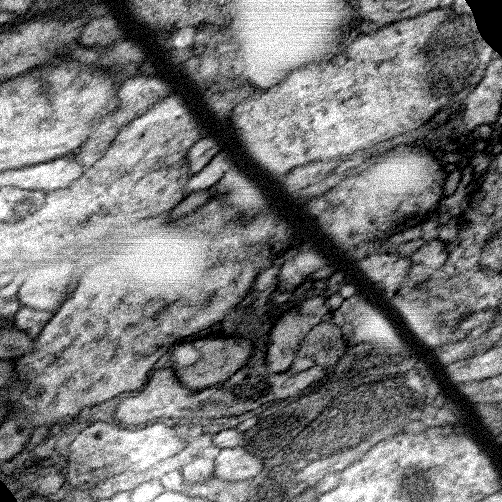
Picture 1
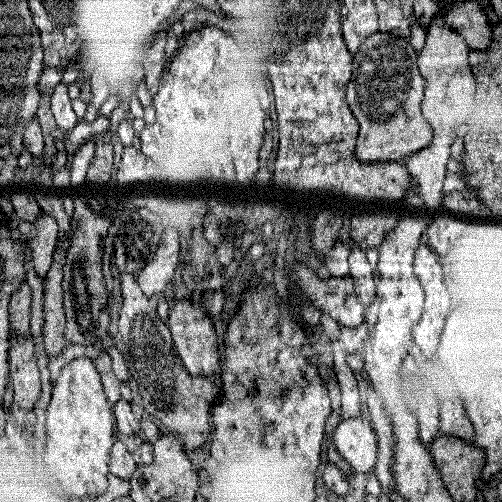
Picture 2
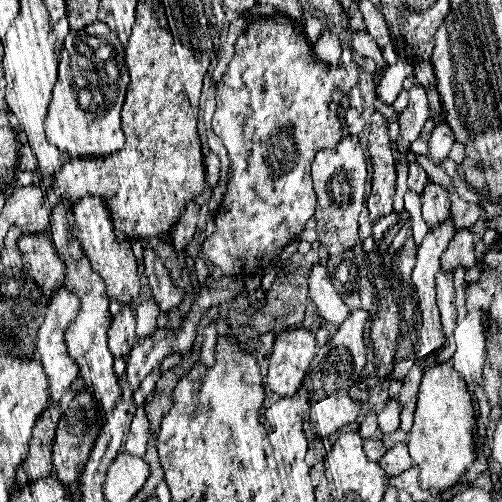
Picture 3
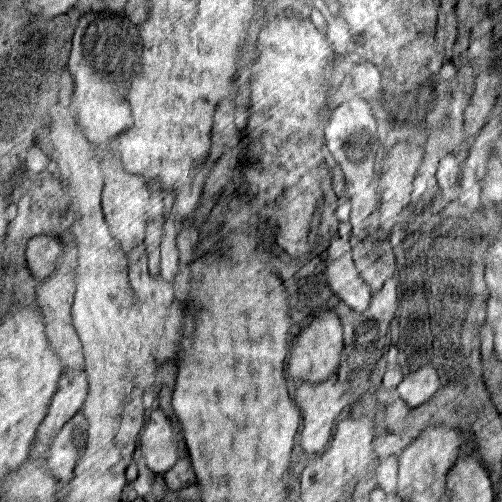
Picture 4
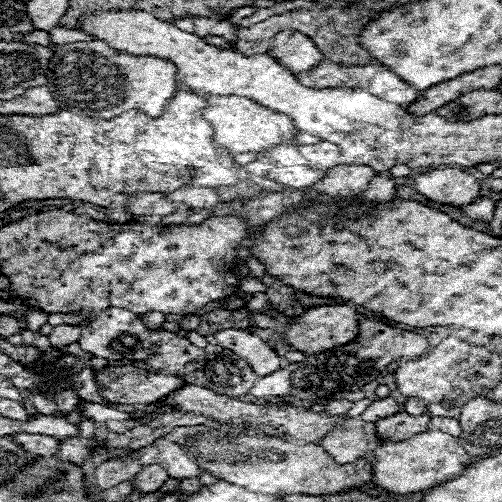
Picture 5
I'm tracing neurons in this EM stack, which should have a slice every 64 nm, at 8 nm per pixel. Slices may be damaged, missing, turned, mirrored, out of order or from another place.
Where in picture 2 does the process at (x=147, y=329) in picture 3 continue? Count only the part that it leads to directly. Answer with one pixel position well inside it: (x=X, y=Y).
(x=336, y=262)

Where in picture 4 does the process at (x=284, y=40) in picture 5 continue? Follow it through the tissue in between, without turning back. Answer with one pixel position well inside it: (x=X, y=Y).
(x=42, y=252)

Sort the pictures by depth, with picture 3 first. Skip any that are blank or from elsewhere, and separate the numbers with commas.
3, 2, 5, 4, 1

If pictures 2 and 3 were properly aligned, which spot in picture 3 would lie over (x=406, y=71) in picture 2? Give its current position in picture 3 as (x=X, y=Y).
(x=72, y=57)

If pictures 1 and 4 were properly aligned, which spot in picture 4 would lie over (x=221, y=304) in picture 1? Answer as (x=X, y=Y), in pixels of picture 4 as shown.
(x=280, y=313)

